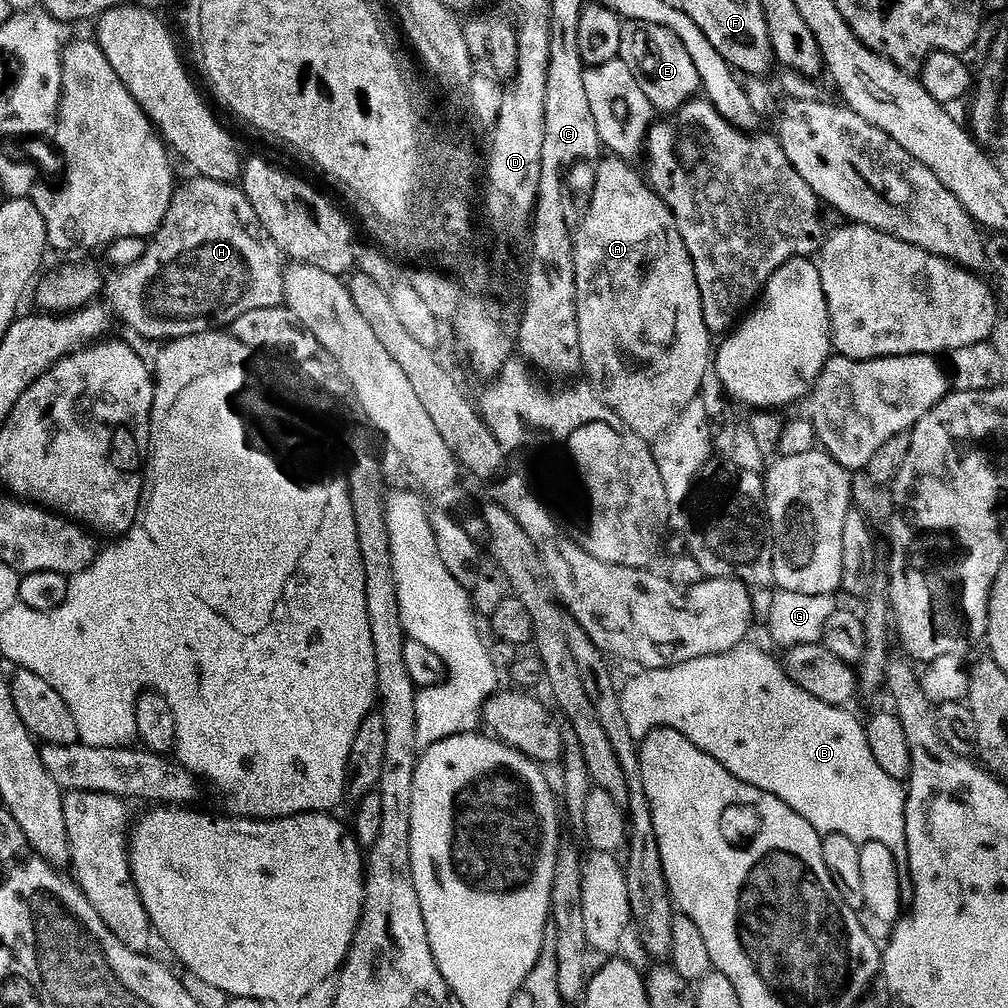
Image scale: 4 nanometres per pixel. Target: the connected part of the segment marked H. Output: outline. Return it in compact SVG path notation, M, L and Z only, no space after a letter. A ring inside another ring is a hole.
M193 175L191 179L175 185L166 214L152 240L150 236L145 243L142 258L119 269L117 276L106 284L106 304L111 315L130 331L155 342L220 330L231 325L238 314L246 314L246 310L274 306L284 299L286 264L280 247L266 234L262 222L258 222L258 214L254 214L254 206L250 206L243 188L205 176Z

